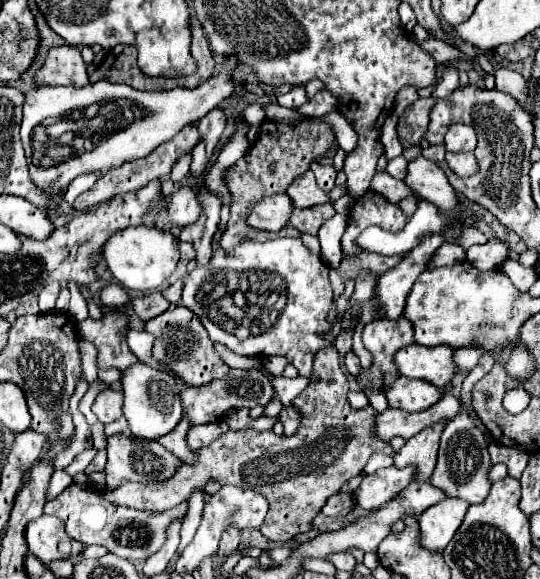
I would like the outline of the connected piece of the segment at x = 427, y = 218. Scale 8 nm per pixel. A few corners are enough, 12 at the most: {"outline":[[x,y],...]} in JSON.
{"outline":[[419,201],[397,231],[367,227],[357,243],[381,255],[409,253],[425,235],[443,235],[449,217]]}

